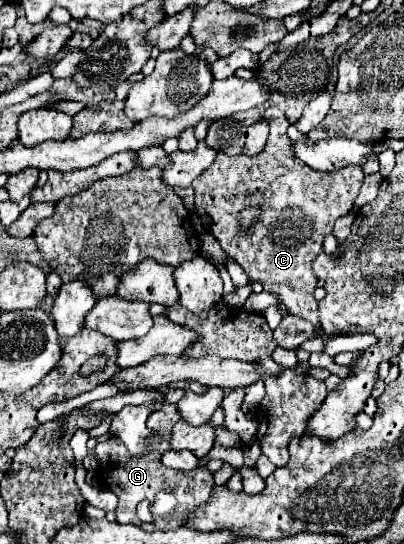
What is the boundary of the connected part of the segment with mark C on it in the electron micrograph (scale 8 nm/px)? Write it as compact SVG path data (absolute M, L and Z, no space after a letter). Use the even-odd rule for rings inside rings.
M268 107L262 119L270 123L266 149L258 157L228 157L218 153L206 173L192 183L195 211L198 215L208 215L204 225L250 279L258 279L264 291L278 295L290 315L298 315L310 321L314 329L320 329L318 303L312 295L318 281L312 271L312 261L322 253L324 237L332 233L334 221L352 209L364 173L358 165L328 173L302 165L290 149L286 135L290 123L284 113L278 107ZM246 207L260 207L262 215L254 227L242 231L240 211Z

